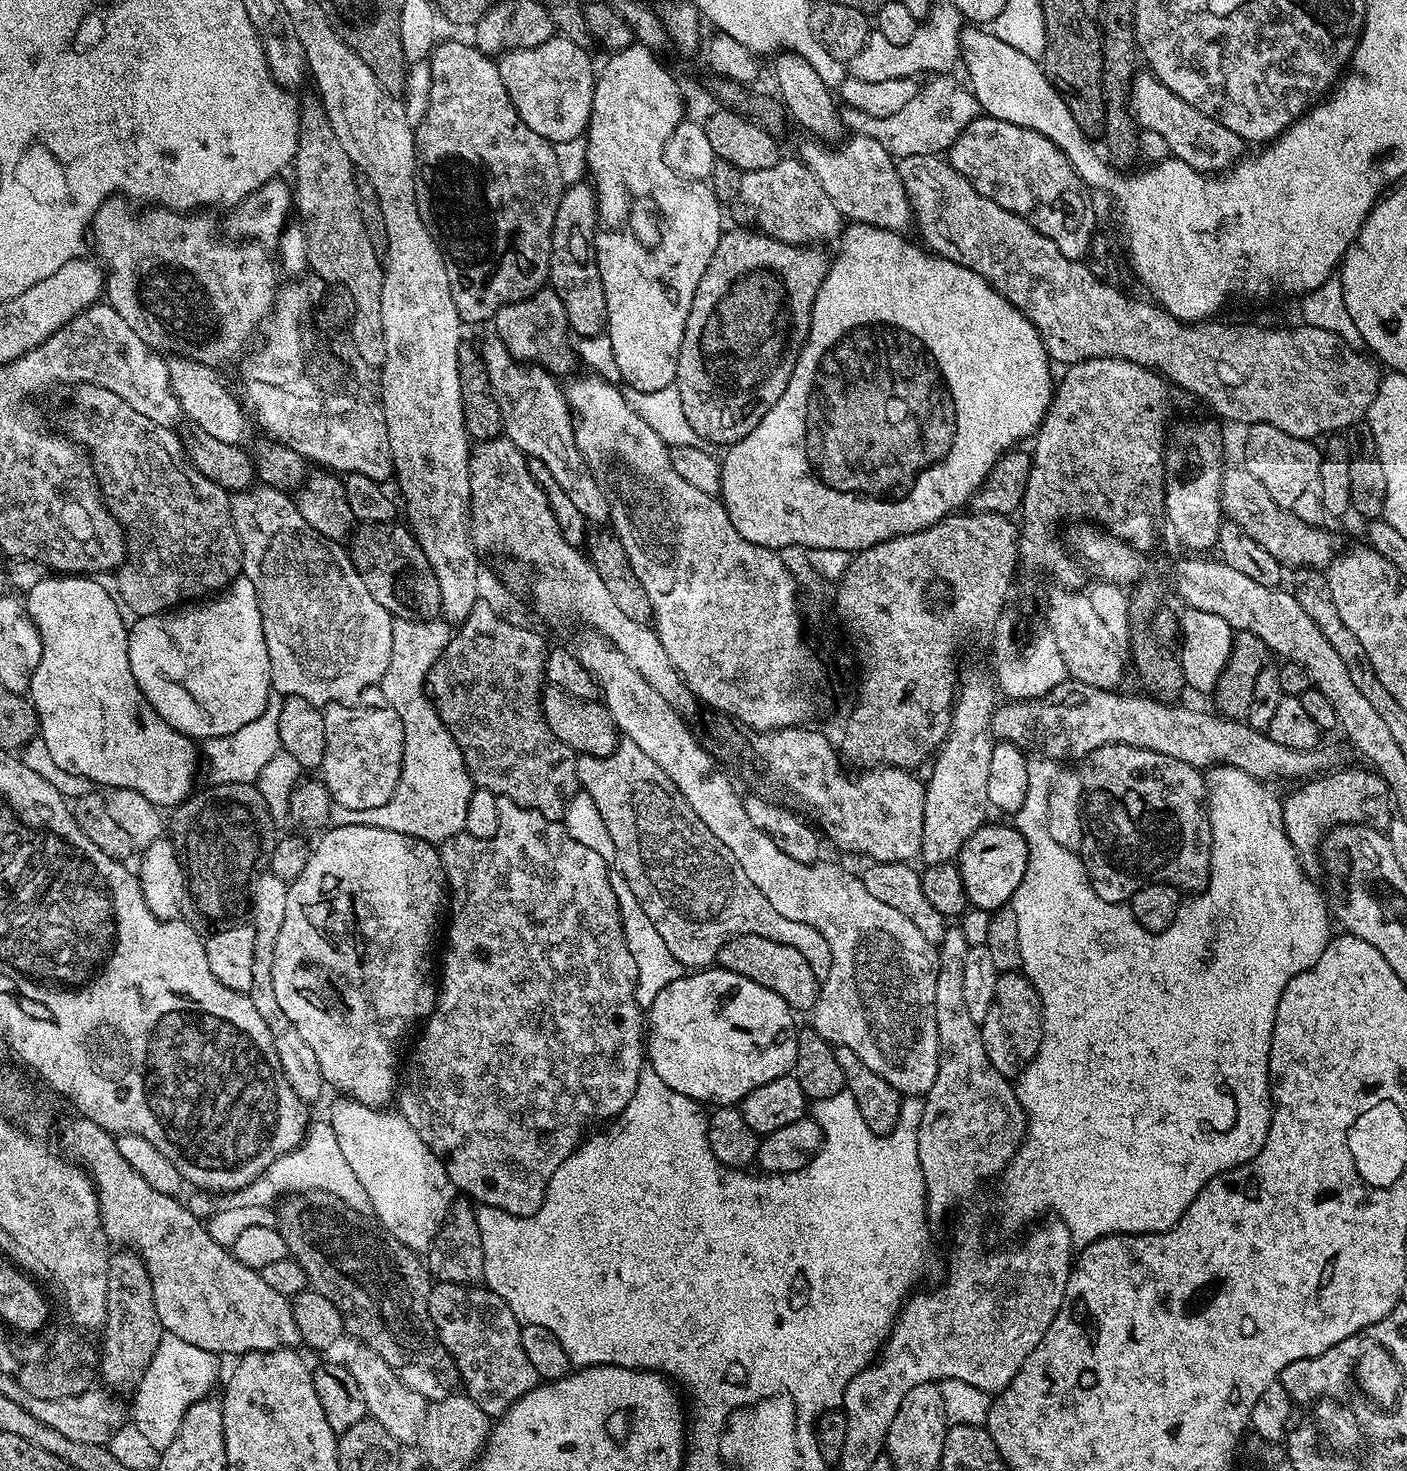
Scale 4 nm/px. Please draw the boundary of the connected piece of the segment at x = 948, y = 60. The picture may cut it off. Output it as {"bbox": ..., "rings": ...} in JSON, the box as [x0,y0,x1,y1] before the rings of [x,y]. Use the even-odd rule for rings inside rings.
{"bbox":[846,3,962,82],"rings":[[[954,3],[940,4],[931,9],[928,13],[928,19],[923,21],[922,26],[917,27],[914,38],[910,38],[910,42],[906,42],[906,46],[894,46],[886,38],[882,38],[882,34],[875,30],[869,31],[868,41],[862,46],[862,50],[858,50],[858,54],[854,54],[846,62],[846,72],[849,77],[861,79],[862,82],[883,82],[890,79],[906,79],[919,78],[923,72],[926,74],[948,74],[953,71],[951,69],[957,67],[958,61],[961,59],[960,51],[960,34],[962,31],[962,17],[960,9]]]}

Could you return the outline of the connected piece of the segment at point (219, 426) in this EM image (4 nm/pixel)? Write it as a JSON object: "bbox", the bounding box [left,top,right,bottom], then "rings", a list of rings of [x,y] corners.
{"bbox":[168,354,250,445],"rings":[[[179,354],[168,360],[170,386],[178,398],[178,406],[185,421],[197,424],[206,434],[218,438],[218,442],[243,445],[248,436],[250,416],[245,405],[220,381],[221,373],[202,362],[194,362]]]}

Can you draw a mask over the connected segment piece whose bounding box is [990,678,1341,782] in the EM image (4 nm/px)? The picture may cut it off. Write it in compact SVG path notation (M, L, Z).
M1065 678L1054 690L1045 692L1038 700L1014 700L1004 702L997 707L992 716L990 729L997 741L1009 740L1012 744L1021 746L1032 735L1040 743L1039 751L1050 759L1063 762L1063 760L1083 761L1094 750L1111 744L1125 744L1138 746L1146 750L1154 750L1158 754L1166 754L1170 758L1178 758L1178 762L1186 762L1190 766L1207 770L1217 764L1229 764L1238 770L1246 770L1256 780L1273 782L1286 778L1304 780L1335 769L1340 763L1340 752L1334 746L1321 745L1310 751L1290 750L1268 737L1267 732L1254 730L1246 722L1229 720L1219 714L1211 716L1208 712L1199 712L1196 708L1175 708L1176 704L1155 699L1148 694L1140 696L1119 696L1119 691L1098 686L1086 686L1086 682L1078 682Z

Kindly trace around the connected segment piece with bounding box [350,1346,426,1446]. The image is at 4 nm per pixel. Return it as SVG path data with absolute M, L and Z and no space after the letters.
M357 1347L357 1352L350 1359L350 1367L354 1374L354 1382L358 1382L358 1390L362 1390L362 1399L366 1401L368 1416L382 1422L386 1430L401 1444L407 1446L420 1435L424 1427L425 1401L417 1392L412 1392L402 1382L399 1371L369 1348Z

